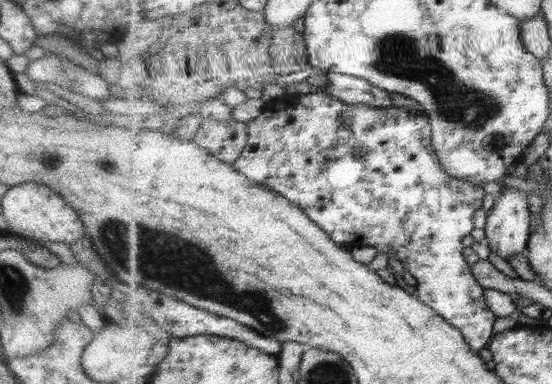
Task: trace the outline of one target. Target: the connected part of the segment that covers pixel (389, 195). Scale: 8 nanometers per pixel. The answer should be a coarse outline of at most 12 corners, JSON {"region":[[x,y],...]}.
{"region":[[279,94],[236,171],[371,246],[475,352],[482,186],[422,108]]}

